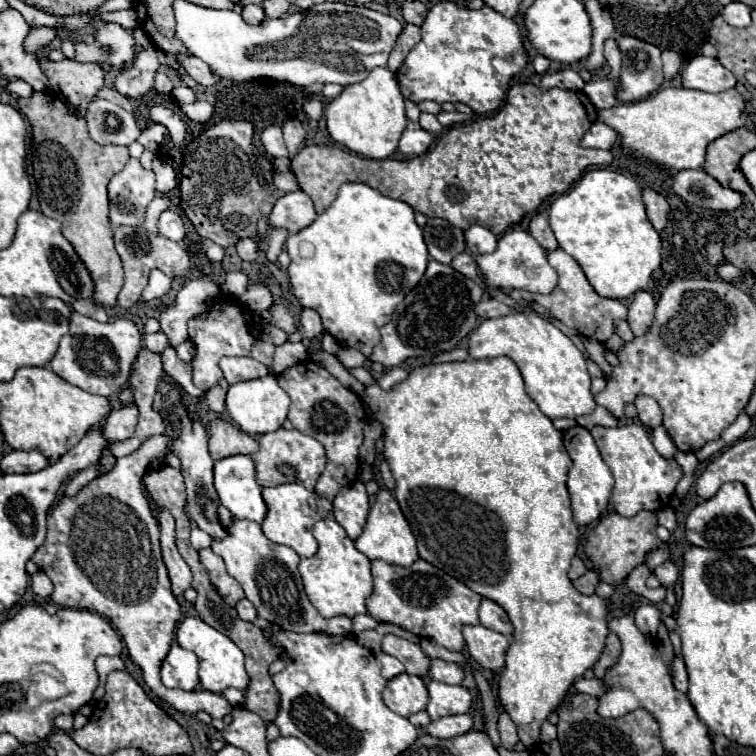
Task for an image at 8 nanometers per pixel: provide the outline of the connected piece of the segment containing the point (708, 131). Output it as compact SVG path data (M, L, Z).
M666 87L660 89L656 93L652 93L650 97L636 101L636 103L622 103L616 105L612 109L606 111L598 111L598 119L606 125L610 125L620 137L622 137L622 145L624 151L632 151L634 155L638 155L640 159L644 157L644 161L656 163L662 167L668 165L676 171L680 169L700 169L704 163L704 153L708 143L712 143L714 139L730 133L732 129L740 129L746 125L748 121L748 111L746 111L746 101L742 99L742 95L736 89L728 89L722 93L706 93L706 91L694 91L694 89L684 89L684 87Z

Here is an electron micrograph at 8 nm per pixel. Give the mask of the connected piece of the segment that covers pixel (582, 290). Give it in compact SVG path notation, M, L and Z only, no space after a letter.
M562 249L550 251L548 253L548 261L558 273L558 287L550 295L534 295L534 293L526 293L526 291L514 289L510 293L510 297L516 299L518 303L538 303L538 305L546 307L554 317L558 317L564 325L576 329L580 335L584 335L588 339L596 339L600 343L606 343L614 335L614 321L628 317L626 305L622 301L618 301L618 299L600 297L592 289L592 285L588 283L582 267L566 251L562 251Z

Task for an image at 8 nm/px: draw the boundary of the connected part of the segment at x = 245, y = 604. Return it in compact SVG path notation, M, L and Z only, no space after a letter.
M242 599L242 601L238 601L238 605L236 605L236 611L238 611L238 615L240 615L240 619L244 619L244 621L254 621L256 617L258 617L258 611L256 611L256 607L248 601L248 599Z

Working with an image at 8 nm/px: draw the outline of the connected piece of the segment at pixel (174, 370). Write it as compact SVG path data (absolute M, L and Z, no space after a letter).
M168 347L161 354L163 370L179 383L186 392L192 396L204 396L205 391L194 386L192 377L188 371L192 371L192 362L186 362L178 358L174 348Z

